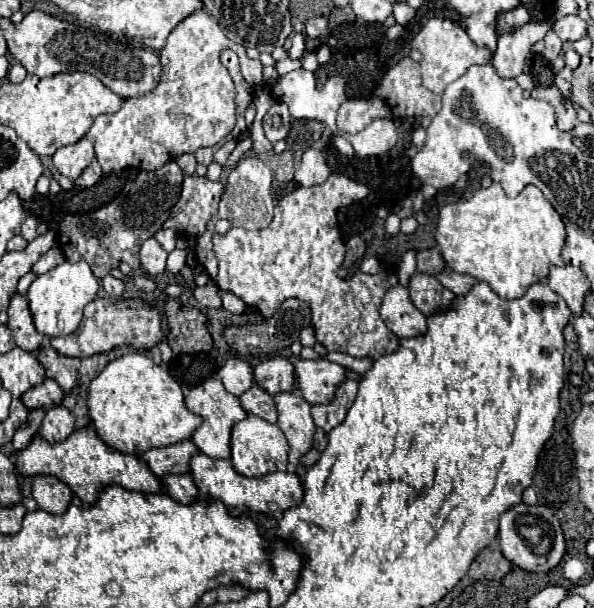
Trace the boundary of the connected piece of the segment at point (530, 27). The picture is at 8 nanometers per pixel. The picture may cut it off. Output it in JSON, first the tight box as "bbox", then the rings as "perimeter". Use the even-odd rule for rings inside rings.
{"bbox":[492,21,553,79],"perimeter":[[[530,21],[510,33],[504,33],[498,37],[498,47],[492,55],[492,67],[496,73],[504,79],[518,77],[522,73],[524,61],[532,49],[532,45],[552,29],[553,22]]]}

